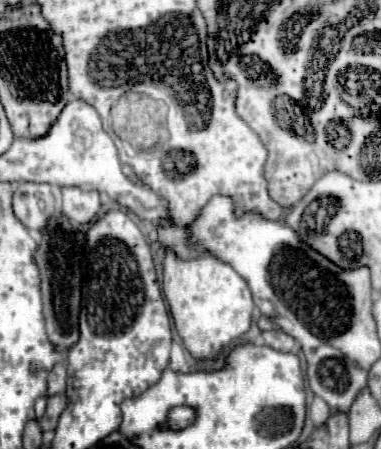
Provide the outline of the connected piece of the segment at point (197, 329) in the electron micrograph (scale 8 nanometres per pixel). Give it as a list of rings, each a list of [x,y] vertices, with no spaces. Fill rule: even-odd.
[[[165,252],[163,262],[163,294],[185,348],[195,360],[217,360],[227,344],[241,338],[253,316],[253,300],[247,282],[225,262],[211,254],[191,260],[179,260],[173,252]]]

